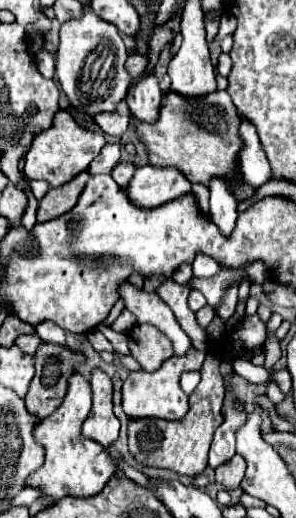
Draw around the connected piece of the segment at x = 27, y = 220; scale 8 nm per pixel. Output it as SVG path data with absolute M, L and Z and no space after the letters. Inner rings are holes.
M25 176L26 182L23 182L18 186L18 188L24 190L28 196L28 206L26 206L26 212L24 212L24 216L22 216L22 226L26 228L26 230L32 230L36 225L36 213L38 209L38 200L34 198L32 192L30 191L28 181L29 179Z

